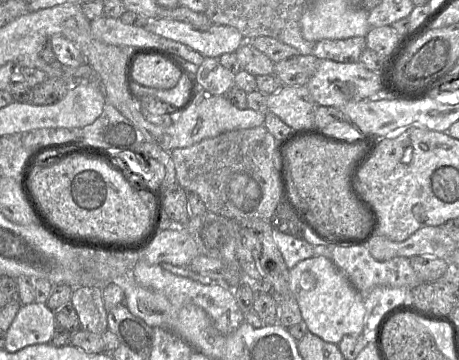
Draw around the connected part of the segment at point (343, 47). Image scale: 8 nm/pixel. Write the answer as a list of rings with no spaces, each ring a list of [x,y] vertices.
[[[365,37],[342,40],[322,39],[315,43],[312,54],[320,60],[328,59],[340,63],[354,63],[359,61],[365,49]]]

